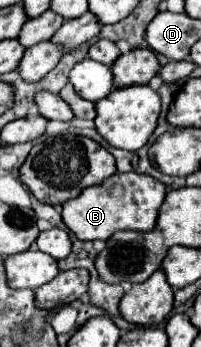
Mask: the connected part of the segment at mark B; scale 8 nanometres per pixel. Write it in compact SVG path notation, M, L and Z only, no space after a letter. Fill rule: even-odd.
M138 172L114 174L106 182L98 184L98 186L84 188L84 192L80 192L80 196L64 202L62 204L62 220L68 226L68 230L72 230L78 238L108 240L118 230L148 232L156 224L158 210L162 206L164 196L166 196L166 186L148 174L138 174ZM112 184L122 184L124 196L110 198L106 194L106 186L112 186Z

